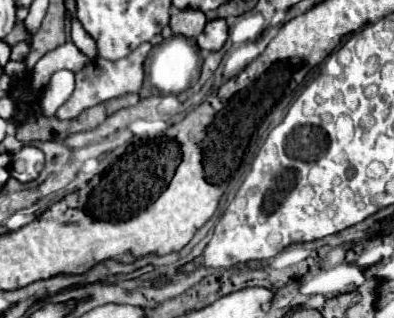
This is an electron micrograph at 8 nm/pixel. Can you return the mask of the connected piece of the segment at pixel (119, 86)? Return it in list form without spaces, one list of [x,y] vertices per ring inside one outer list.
[[[146,42],[140,48],[136,48],[136,52],[130,52],[126,58],[122,58],[118,62],[92,60],[84,70],[80,70],[76,74],[76,88],[74,88],[70,100],[64,106],[58,108],[56,118],[58,120],[72,120],[90,106],[104,104],[108,100],[124,96],[124,94],[138,94],[138,90],[142,86],[142,80],[144,80],[144,60],[146,60],[146,54],[150,52],[150,48],[152,46]]]

